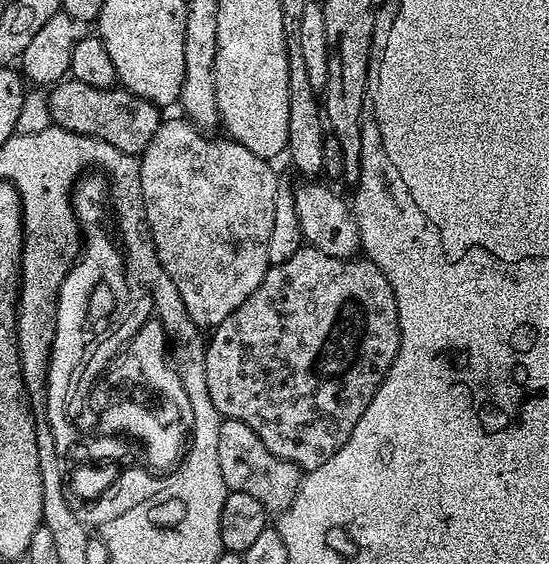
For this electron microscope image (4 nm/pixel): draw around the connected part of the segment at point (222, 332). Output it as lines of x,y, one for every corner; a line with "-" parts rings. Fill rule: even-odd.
301,247
286,259
286,263
269,267
254,295
211,330
204,346
206,387
221,418
246,423
250,431
266,443
266,451
278,455
278,459
294,463
301,471
317,469
326,463
326,459
336,456
346,439
350,439
354,423
362,419
362,411
370,407
370,399
374,399
382,379
390,371
398,355
399,342
394,291
380,268
364,259
335,257
311,247
-
288,292
301,293
308,301
301,303
297,313
289,315
287,329
276,300
-
287,333
292,337
316,337
317,343
324,345
324,357
318,358
313,365
308,361
280,357
279,337

